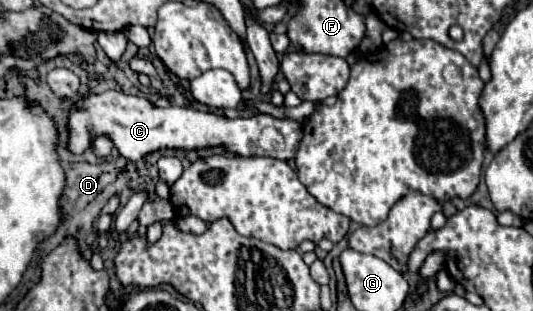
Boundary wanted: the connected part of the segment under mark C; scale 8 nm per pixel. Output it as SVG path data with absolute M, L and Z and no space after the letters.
M103 91L99 95L87 93L71 105L67 149L73 155L81 155L99 135L109 137L119 155L129 161L139 161L161 149L195 151L211 147L223 147L239 157L273 157L281 161L291 161L295 159L295 151L299 149L299 139L303 139L303 129L293 119L277 119L267 113L231 119L221 113L175 105L161 109L145 97L125 95L121 91Z

